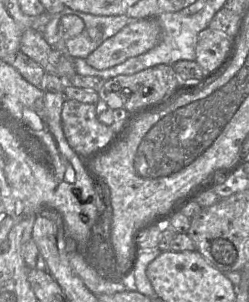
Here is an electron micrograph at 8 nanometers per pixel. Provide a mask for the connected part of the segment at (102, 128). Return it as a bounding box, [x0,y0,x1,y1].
[61,100,115,163]

